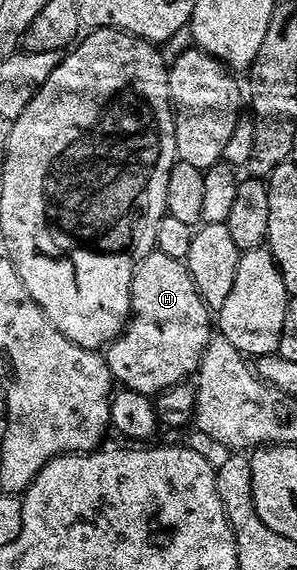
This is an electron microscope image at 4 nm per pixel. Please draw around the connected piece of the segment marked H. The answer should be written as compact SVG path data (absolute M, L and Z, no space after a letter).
M155 249L136 265L128 325L123 334L108 343L103 356L113 379L123 389L155 396L195 375L212 337L213 315L202 300L187 265Z

